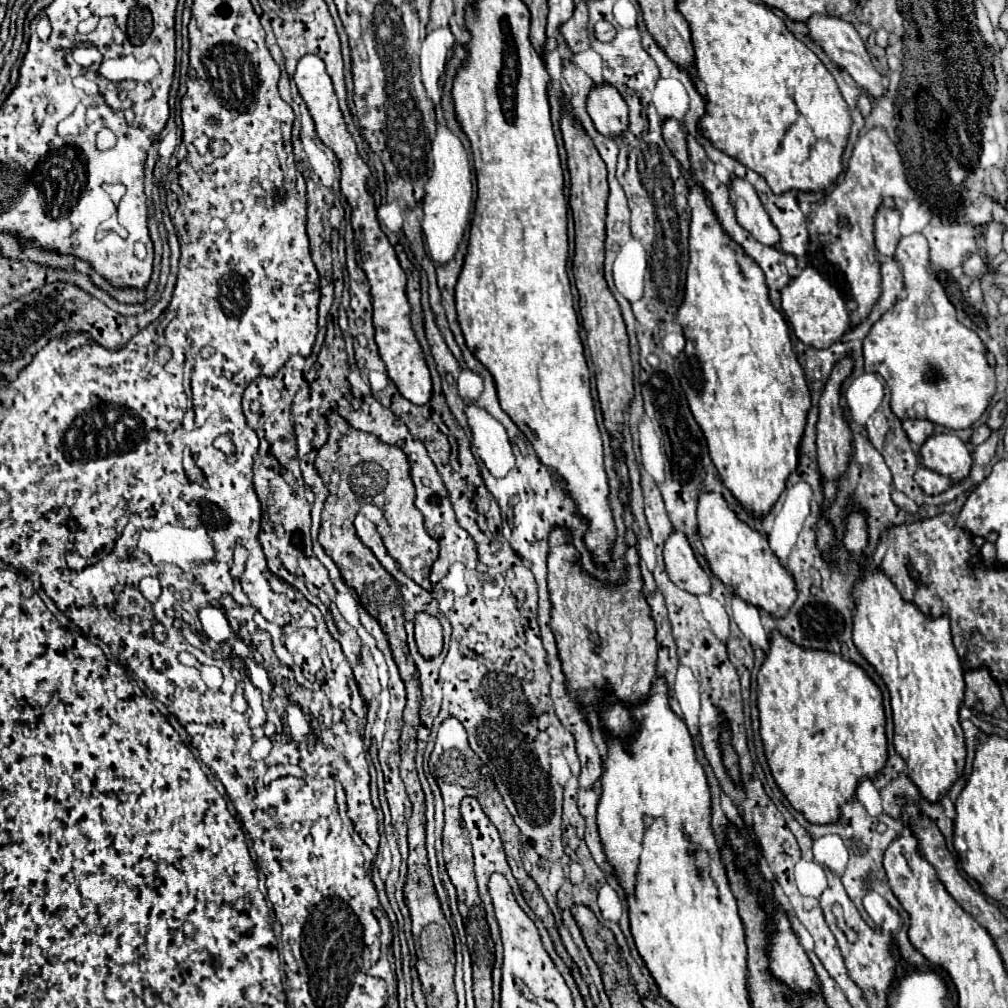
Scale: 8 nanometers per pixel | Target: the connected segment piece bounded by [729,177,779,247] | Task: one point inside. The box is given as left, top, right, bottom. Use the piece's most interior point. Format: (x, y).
(748, 208)

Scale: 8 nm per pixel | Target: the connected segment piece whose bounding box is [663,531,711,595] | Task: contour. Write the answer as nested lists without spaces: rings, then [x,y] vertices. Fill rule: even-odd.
[[[673,531],[669,535],[663,555],[667,565],[667,575],[679,589],[685,589],[693,595],[711,591],[711,581],[707,573],[699,567],[683,531]]]

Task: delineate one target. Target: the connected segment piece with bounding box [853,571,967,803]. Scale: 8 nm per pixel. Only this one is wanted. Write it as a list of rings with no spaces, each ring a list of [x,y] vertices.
[[[865,573],[853,591],[855,611],[853,611],[853,643],[859,653],[875,667],[891,695],[893,709],[893,745],[895,751],[907,763],[909,779],[919,789],[921,797],[929,803],[941,803],[945,793],[951,791],[953,783],[961,777],[965,769],[965,735],[959,723],[959,709],[963,703],[965,681],[959,657],[951,643],[949,619],[943,615],[939,619],[927,619],[913,603],[905,603],[897,587],[881,573]]]

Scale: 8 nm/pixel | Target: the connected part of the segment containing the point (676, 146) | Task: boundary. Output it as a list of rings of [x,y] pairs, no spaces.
[[[673,117],[663,119],[663,139],[665,139],[669,151],[675,155],[675,159],[677,159],[685,169],[689,169],[685,131],[681,129],[681,125],[679,125],[677,119],[673,119]]]

